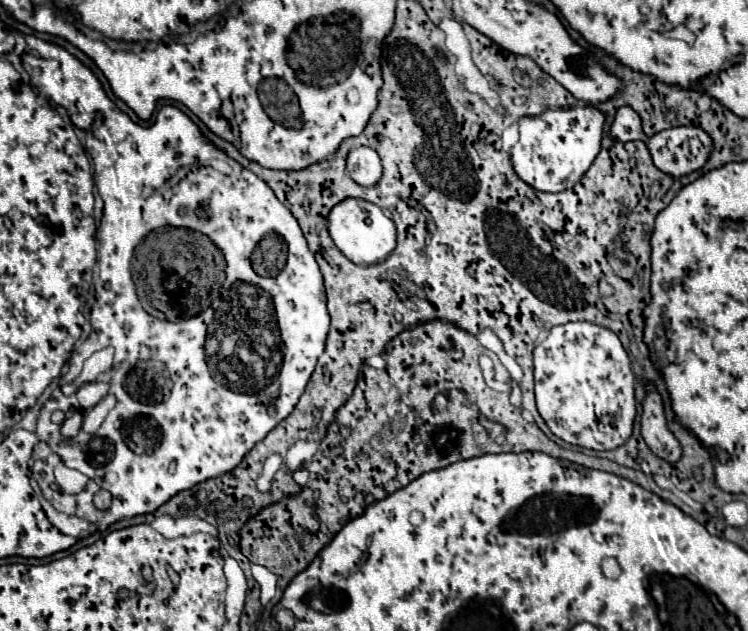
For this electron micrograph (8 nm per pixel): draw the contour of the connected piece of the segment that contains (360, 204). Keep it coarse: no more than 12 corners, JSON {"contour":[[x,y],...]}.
{"contour":[[367,200],[329,212],[329,236],[355,264],[395,248],[395,224]]}

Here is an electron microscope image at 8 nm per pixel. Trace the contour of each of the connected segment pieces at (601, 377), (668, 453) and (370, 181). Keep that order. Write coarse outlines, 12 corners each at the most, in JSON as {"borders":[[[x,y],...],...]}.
{"borders":[[[569,322],[535,348],[537,408],[561,440],[615,450],[635,376],[609,328]],[[641,416],[641,436],[655,456],[681,458],[681,444],[665,418]],[[369,146],[353,148],[347,172],[361,186],[381,180],[381,160]]]}

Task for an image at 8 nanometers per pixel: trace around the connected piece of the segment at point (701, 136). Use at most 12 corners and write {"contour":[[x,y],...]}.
{"contour":[[695,126],[643,140],[655,166],[675,178],[703,168],[713,150]]}

